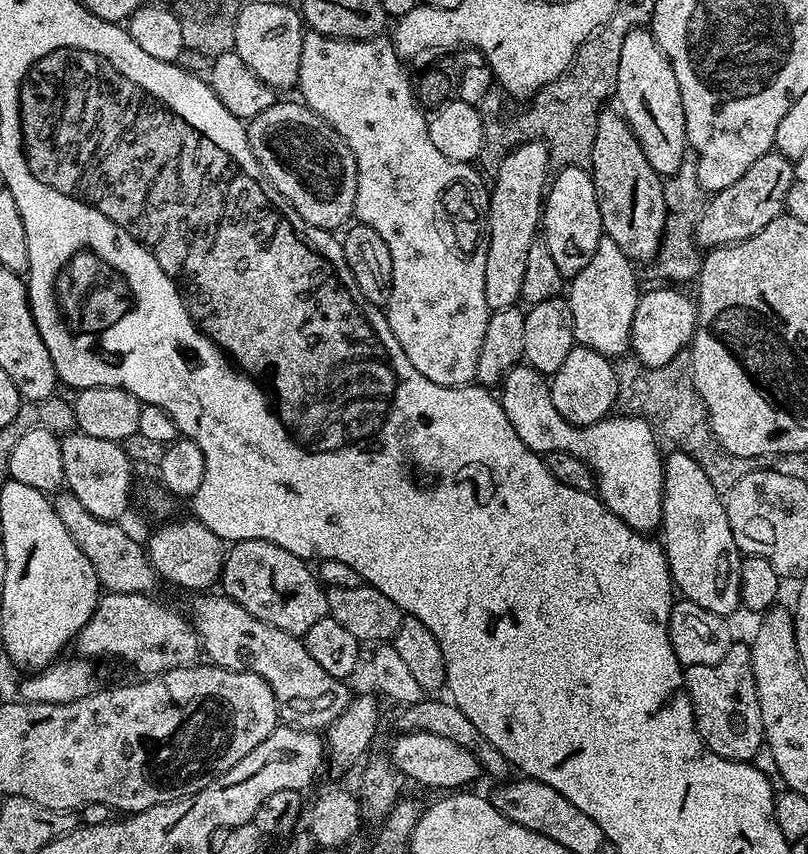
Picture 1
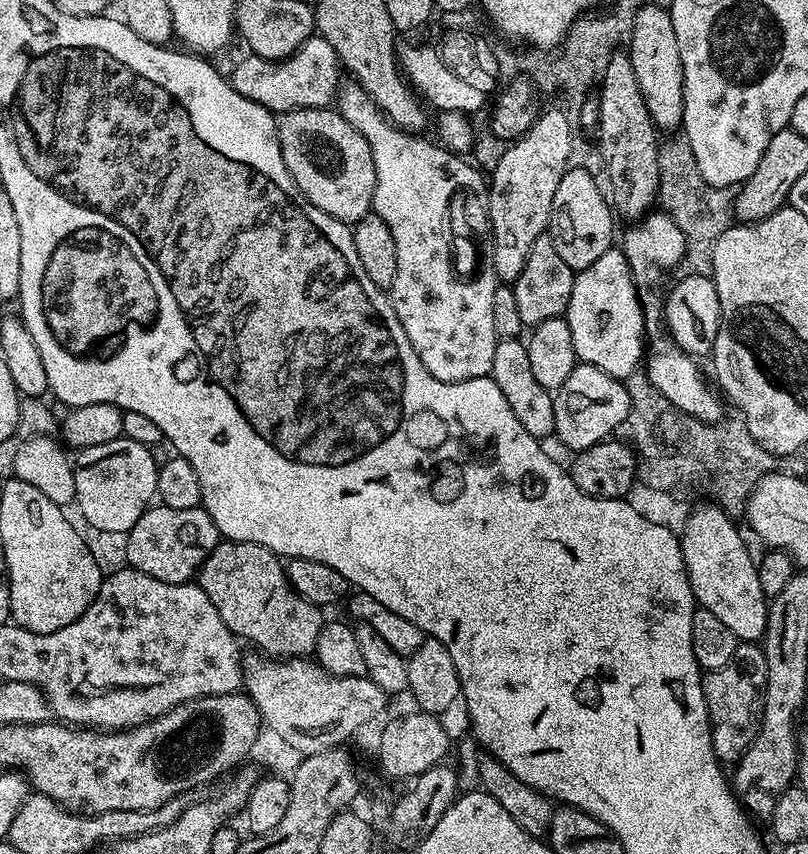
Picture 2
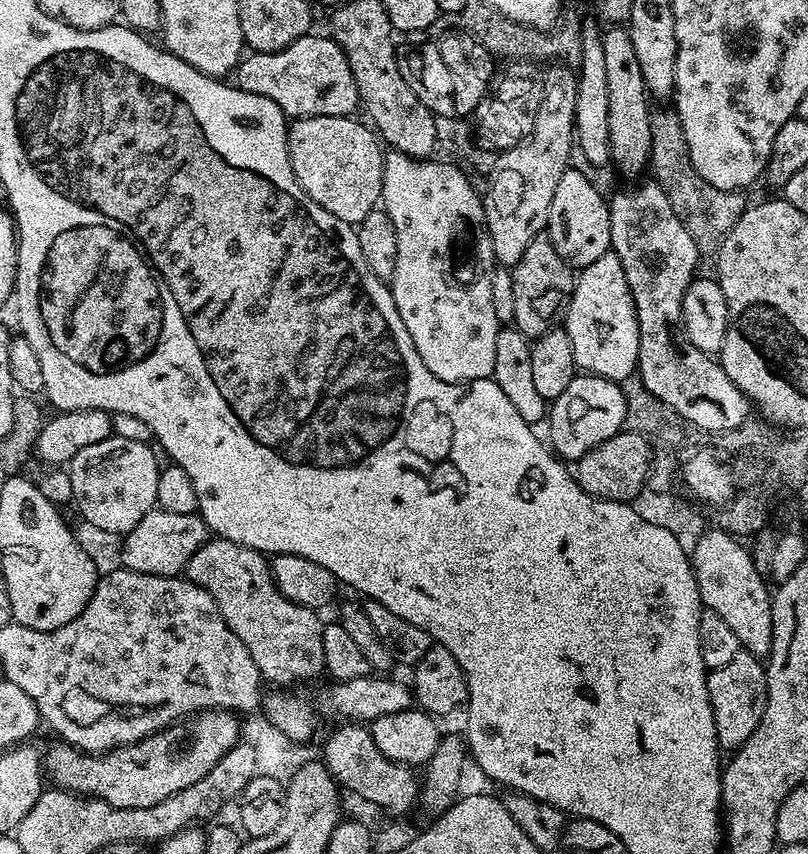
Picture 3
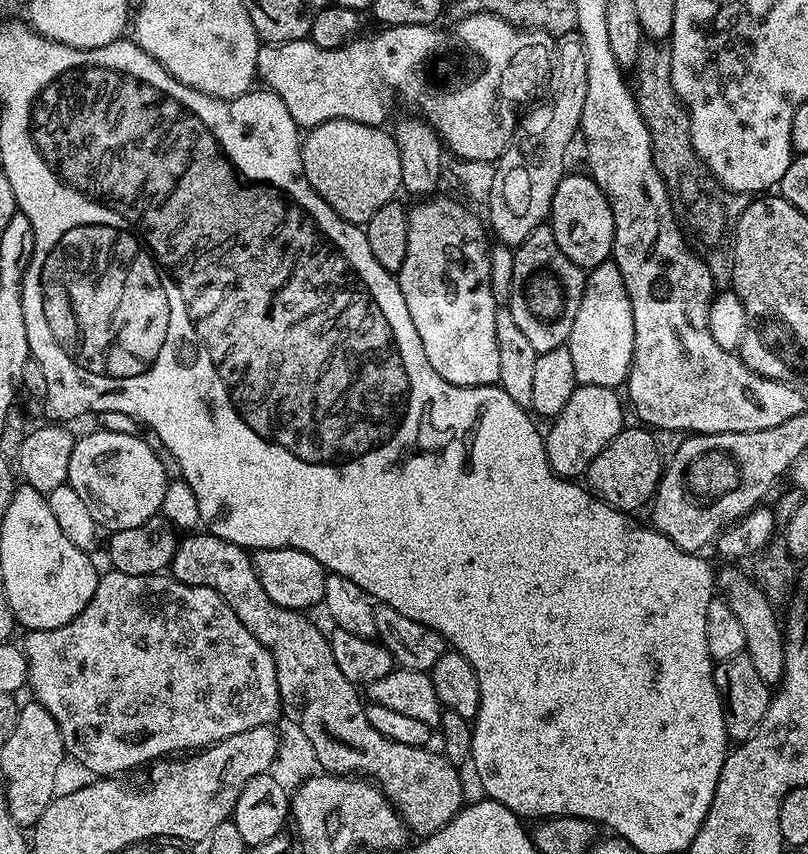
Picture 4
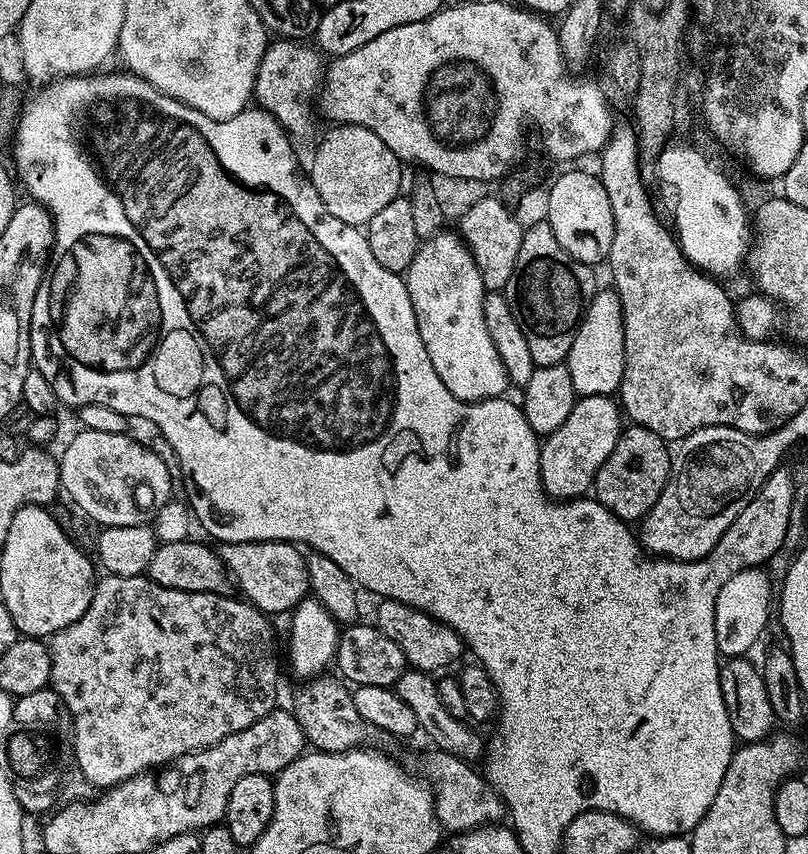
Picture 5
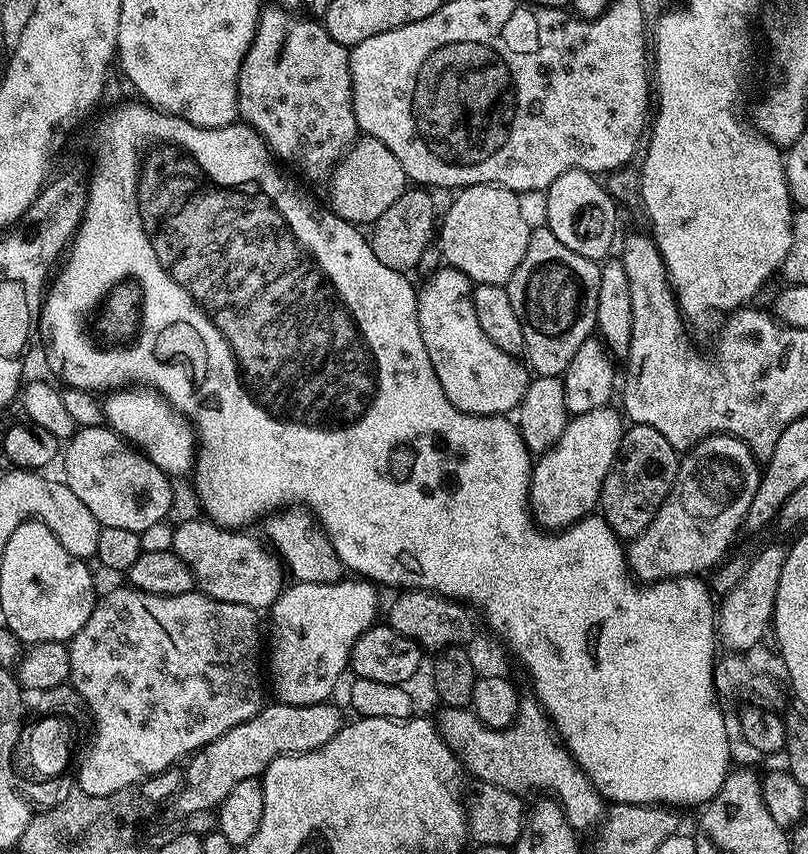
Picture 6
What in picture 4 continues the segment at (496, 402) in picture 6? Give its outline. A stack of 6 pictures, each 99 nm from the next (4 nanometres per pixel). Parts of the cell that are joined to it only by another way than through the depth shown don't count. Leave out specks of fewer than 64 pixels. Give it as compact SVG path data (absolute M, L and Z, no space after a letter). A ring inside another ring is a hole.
M436 194L431 198L421 199L419 202L414 203L416 205L410 208L408 212L406 256L398 273L402 298L406 300L406 310L410 312L410 319L414 322L414 330L418 330L418 338L422 338L422 350L426 354L430 366L434 366L434 370L442 379L463 388L477 388L478 386L486 386L487 384L496 384L498 381L498 338L494 330L494 318L496 317L498 301L496 295L492 292L492 283L490 282L490 258L488 257L490 244L487 244L490 236L482 220L482 225L480 225L479 218L470 209L463 208L458 201L451 200L448 196L440 195Z

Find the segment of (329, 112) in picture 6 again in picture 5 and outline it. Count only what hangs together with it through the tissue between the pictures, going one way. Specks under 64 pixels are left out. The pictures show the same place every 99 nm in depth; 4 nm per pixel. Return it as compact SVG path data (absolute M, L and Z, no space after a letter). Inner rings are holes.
M276 38L262 54L256 74L254 100L259 107L283 126L289 137L308 136L312 132L312 112L308 109L308 91L324 79L325 61L311 43Z

